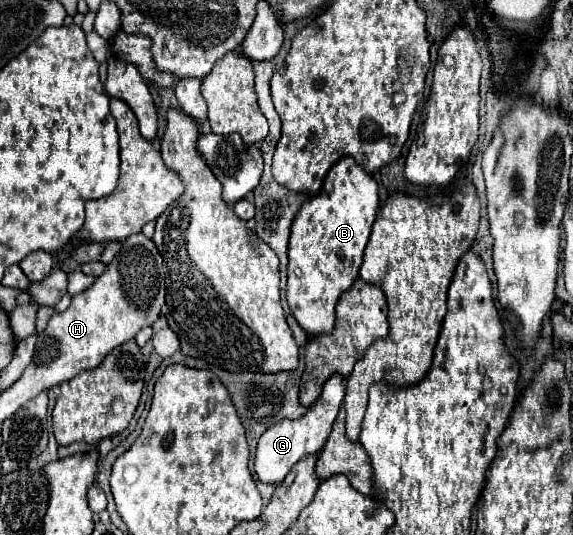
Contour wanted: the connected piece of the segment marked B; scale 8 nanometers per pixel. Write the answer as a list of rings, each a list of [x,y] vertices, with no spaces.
[[[351,157],[339,159],[331,167],[331,171],[327,173],[319,195],[309,199],[299,209],[299,215],[295,217],[295,223],[291,227],[291,239],[289,239],[289,265],[287,265],[285,297],[287,297],[287,303],[289,303],[289,309],[291,309],[293,317],[297,319],[297,323],[303,327],[303,331],[309,337],[333,331],[337,299],[347,287],[351,287],[351,283],[359,275],[363,249],[369,241],[371,227],[375,223],[377,211],[379,211],[377,183]]]

